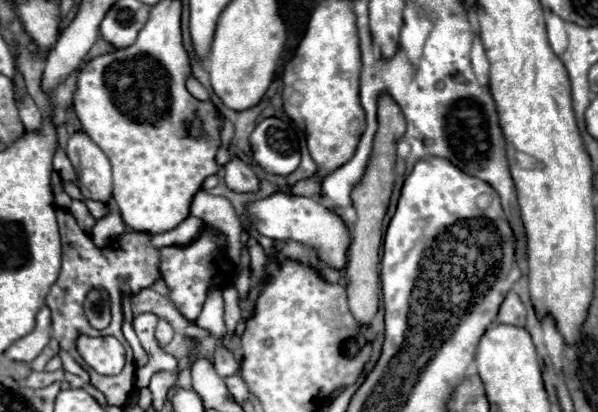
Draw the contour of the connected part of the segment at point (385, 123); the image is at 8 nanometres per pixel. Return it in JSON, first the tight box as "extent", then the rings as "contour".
{"extent":[346,93,406,325],"contour":[[[382,93],[378,99],[378,131],[374,135],[374,147],[368,161],[368,167],[362,179],[352,189],[352,205],[356,209],[356,223],[352,225],[352,243],[348,249],[348,265],[346,265],[346,279],[348,279],[348,305],[352,315],[360,325],[368,325],[378,311],[380,303],[380,277],[378,277],[378,263],[380,263],[380,245],[382,245],[382,219],[386,215],[386,207],[392,195],[394,183],[394,161],[396,161],[396,143],[406,131],[406,121],[392,97]]]}

